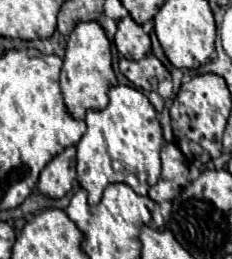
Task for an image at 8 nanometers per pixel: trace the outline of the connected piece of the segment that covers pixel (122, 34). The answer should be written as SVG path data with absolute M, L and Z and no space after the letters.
M130 16L118 22L114 44L116 44L116 50L128 60L140 60L150 52L150 36Z

